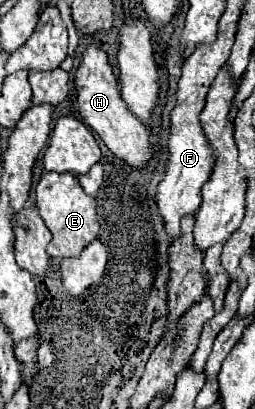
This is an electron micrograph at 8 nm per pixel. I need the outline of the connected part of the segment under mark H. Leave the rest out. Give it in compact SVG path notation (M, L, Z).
M89 44L81 52L81 64L75 70L75 88L77 88L79 114L85 120L85 124L89 124L89 128L101 136L101 140L115 156L123 158L133 168L143 168L145 162L151 158L149 134L143 122L135 118L133 112L123 102L121 92L117 88L117 80L113 76L113 68L107 60L107 54L99 46Z

